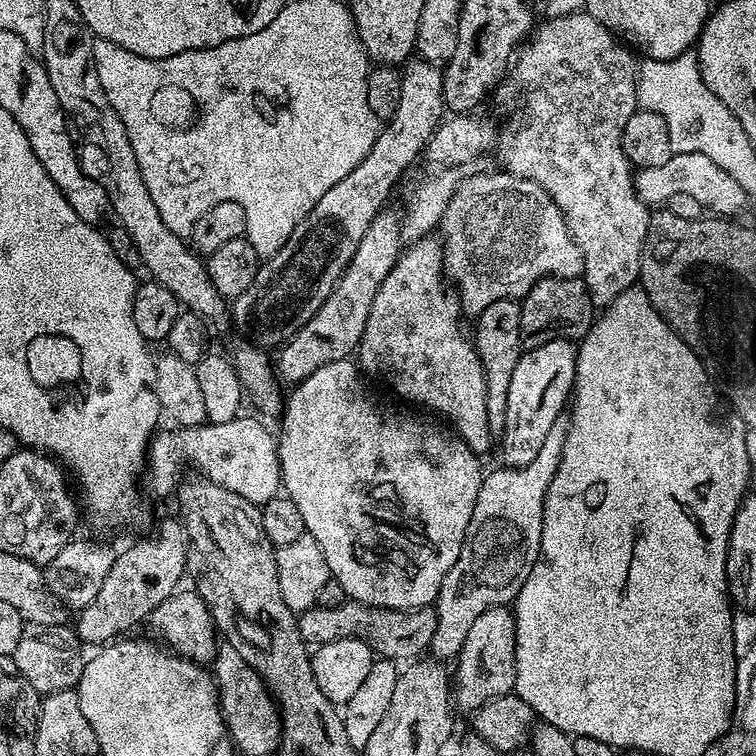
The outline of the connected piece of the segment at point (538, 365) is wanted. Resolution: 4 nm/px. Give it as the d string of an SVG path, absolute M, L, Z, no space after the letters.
M571 340L546 342L537 348L528 348L514 366L510 377L510 388L506 390L504 423L498 432L498 448L503 467L521 468L526 462L534 462L550 426L561 419L576 385L576 349Z

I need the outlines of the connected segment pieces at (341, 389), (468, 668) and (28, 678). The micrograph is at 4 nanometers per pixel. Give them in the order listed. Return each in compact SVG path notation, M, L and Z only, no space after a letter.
M351 359L338 362L326 362L326 366L318 366L314 374L310 374L300 384L287 393L284 411L279 417L280 432L278 431L278 458L280 459L280 482L288 499L298 506L298 514L302 514L302 522L307 535L318 542L322 554L326 558L326 566L331 579L341 582L348 580L388 580L392 572L396 576L408 576L408 588L412 592L420 592L419 603L431 605L436 599L442 578L454 566L458 554L462 550L462 542L466 538L466 530L470 526L470 514L474 514L474 502L478 502L478 490L482 486L485 473L480 472L481 457L470 450L459 436L443 432L443 427L435 428L416 416L407 416L404 412L391 412L380 404L372 401L370 393L364 389L365 377L361 369Z
M490 606L470 626L460 655L455 657L454 704L466 714L478 711L487 700L511 693L516 686L516 614L511 607Z
M25 623L22 638L18 638L18 646L10 657L20 671L19 679L29 684L39 694L70 690L76 688L82 678L82 670L86 663L85 649L76 634L75 627L62 624L30 624Z

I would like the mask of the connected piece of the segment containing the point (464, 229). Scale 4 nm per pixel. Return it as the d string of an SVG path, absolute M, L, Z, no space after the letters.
M503 170L495 171L480 172L469 180L467 177L449 198L438 225L438 236L444 246L445 273L454 281L461 309L472 318L486 310L490 302L519 301L543 276L579 277L582 272L580 250L550 194L538 182L511 176Z

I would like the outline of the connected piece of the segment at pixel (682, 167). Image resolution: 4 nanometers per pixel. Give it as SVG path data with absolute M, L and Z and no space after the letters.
M675 153L670 162L663 166L639 169L634 179L637 196L649 206L667 205L668 199L674 194L690 194L705 210L712 211L713 208L717 217L732 218L735 212L742 211L748 204L748 196L742 186L738 186L738 182L734 182L734 178L730 178L730 174L726 174L717 164L710 162L706 154Z

